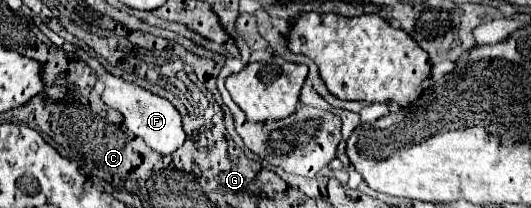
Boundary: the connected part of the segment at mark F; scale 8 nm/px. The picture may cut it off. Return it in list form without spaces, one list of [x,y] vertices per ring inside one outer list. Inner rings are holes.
[[[97,62],[97,78],[103,80],[103,84],[105,84],[105,96],[101,96],[103,102],[109,108],[113,108],[113,110],[117,110],[117,112],[123,114],[125,126],[135,136],[141,136],[149,148],[153,148],[155,152],[159,152],[163,156],[171,156],[175,150],[179,150],[185,144],[187,134],[185,134],[185,130],[181,126],[181,114],[177,112],[177,108],[169,100],[159,98],[159,96],[155,96],[155,94],[139,88],[137,84],[125,82],[123,78],[113,76],[105,68],[99,68],[99,66],[101,64]]]

